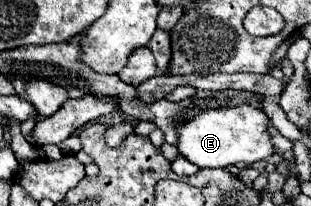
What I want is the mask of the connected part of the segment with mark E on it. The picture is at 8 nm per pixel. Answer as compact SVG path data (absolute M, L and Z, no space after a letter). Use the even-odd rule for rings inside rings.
M249 104L235 108L207 110L179 128L179 154L199 168L227 168L227 166L251 166L273 154L273 140L269 134L269 116Z

